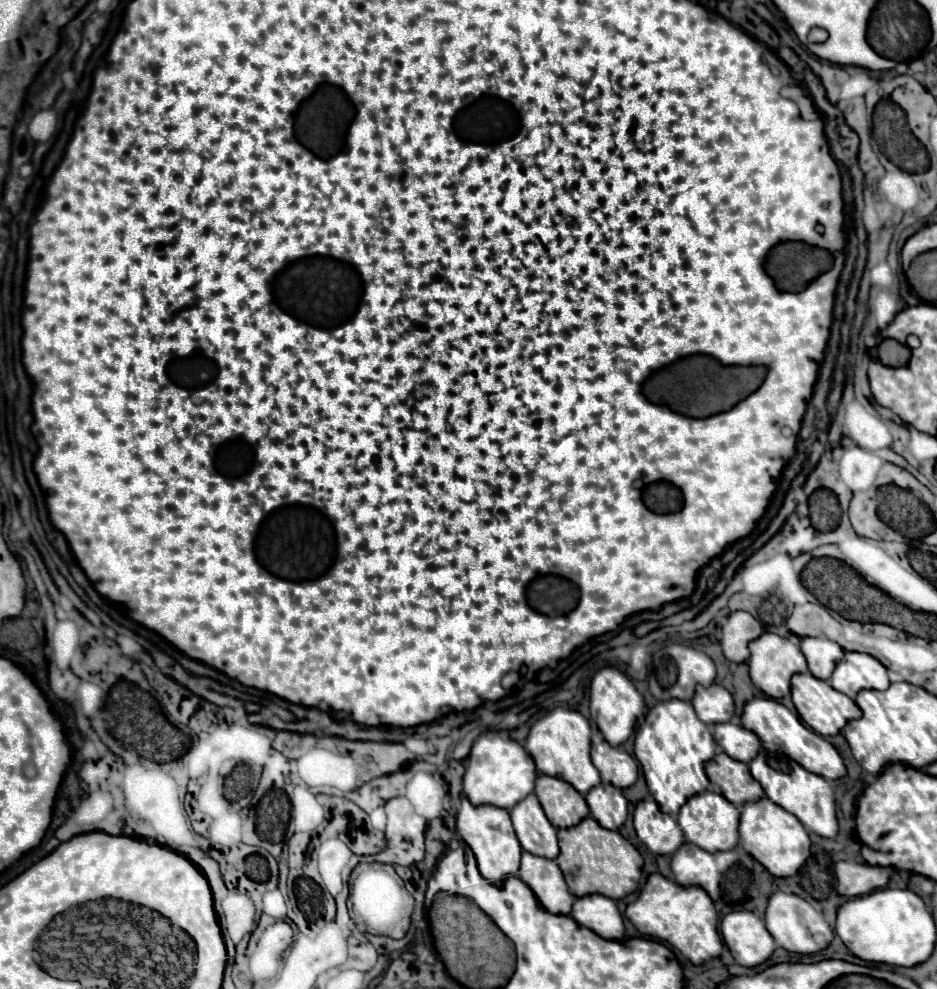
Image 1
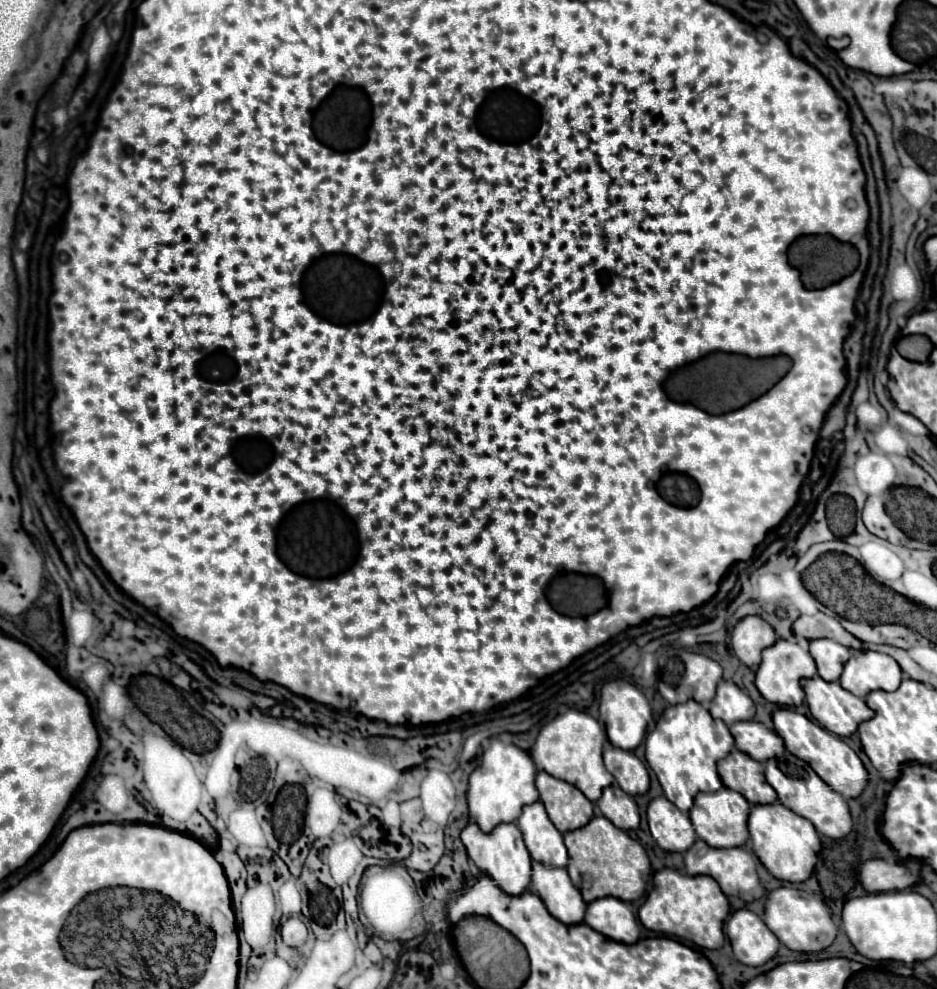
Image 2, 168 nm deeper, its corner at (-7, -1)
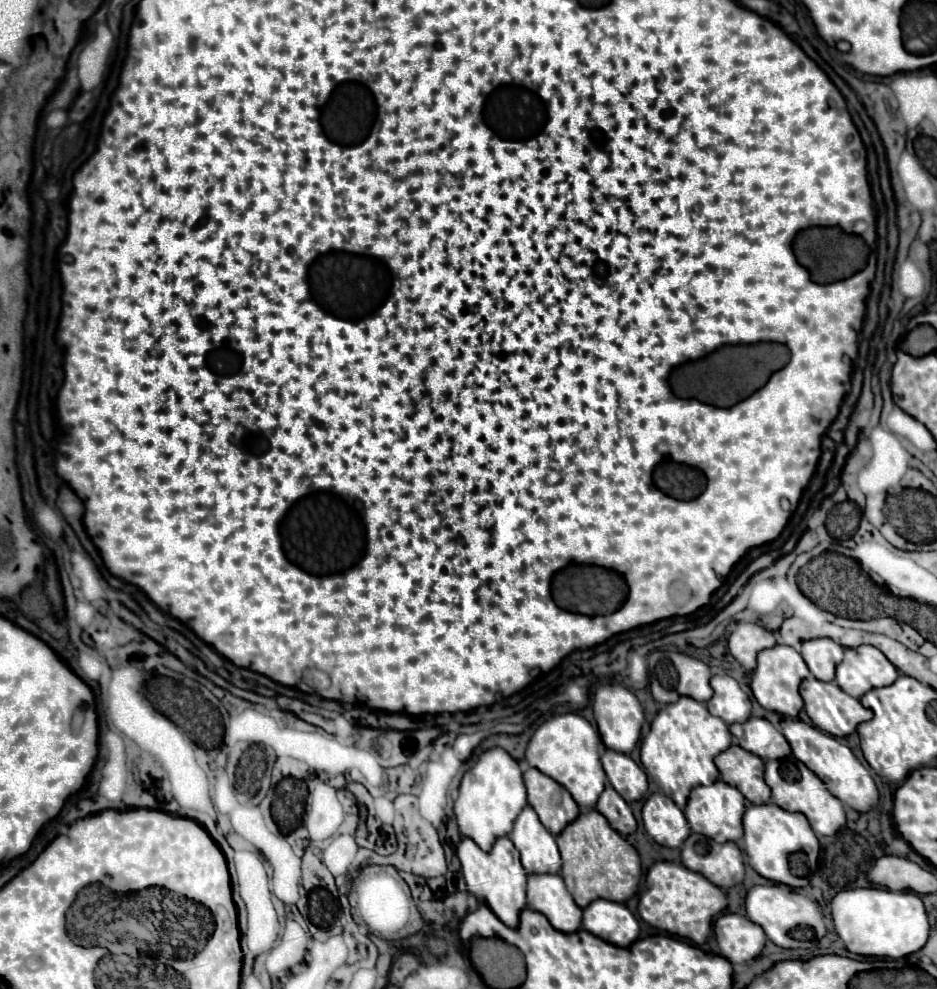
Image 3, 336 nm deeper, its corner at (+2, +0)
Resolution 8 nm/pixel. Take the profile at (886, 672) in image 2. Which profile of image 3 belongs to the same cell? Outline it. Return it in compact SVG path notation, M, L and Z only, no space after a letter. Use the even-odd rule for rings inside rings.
M872 645L844 649L844 659L836 665L836 683L842 691L856 699L860 699L870 689L892 685L896 677L898 671L894 665L890 665L884 653Z

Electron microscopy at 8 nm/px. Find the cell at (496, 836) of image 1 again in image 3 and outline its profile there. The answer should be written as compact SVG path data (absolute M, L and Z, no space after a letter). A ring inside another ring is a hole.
M464 837L458 843L456 853L462 863L466 885L476 895L476 899L486 903L502 923L516 927L518 915L526 907L526 871L520 863L520 855L514 843L508 837L498 837L490 851L482 851L472 839Z

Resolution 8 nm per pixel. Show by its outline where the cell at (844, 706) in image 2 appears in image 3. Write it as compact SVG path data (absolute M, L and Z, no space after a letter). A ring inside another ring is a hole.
M812 675L806 677L806 679L800 683L800 695L802 695L802 699L804 699L804 709L806 709L808 717L812 719L812 723L814 723L818 729L822 729L822 731L826 731L826 733L830 733L830 735L834 735L834 737L846 737L846 735L850 735L850 733L854 733L856 727L858 727L858 723L868 721L868 719L872 717L870 709L862 707L862 703L860 703L858 699L850 697L848 693L844 693L836 683L818 681L818 679L812 677Z

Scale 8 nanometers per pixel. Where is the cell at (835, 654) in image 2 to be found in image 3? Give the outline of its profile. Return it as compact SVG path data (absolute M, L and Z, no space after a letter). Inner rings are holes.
M826 637L810 639L802 643L800 655L816 679L834 681L834 669L844 657L844 647Z

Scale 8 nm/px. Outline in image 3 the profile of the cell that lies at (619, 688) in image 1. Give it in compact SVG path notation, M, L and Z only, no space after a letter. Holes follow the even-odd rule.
M602 685L594 693L594 719L600 731L600 737L608 749L618 753L630 753L638 739L644 723L644 711L634 693L630 693L624 685Z

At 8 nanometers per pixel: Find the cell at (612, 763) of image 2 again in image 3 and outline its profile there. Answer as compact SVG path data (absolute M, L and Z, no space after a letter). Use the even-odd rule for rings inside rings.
M606 749L606 753L602 755L602 767L612 783L614 789L618 789L618 793L622 793L622 797L626 797L626 803L638 801L644 797L646 789L648 789L648 781L646 781L646 773L624 753Z

